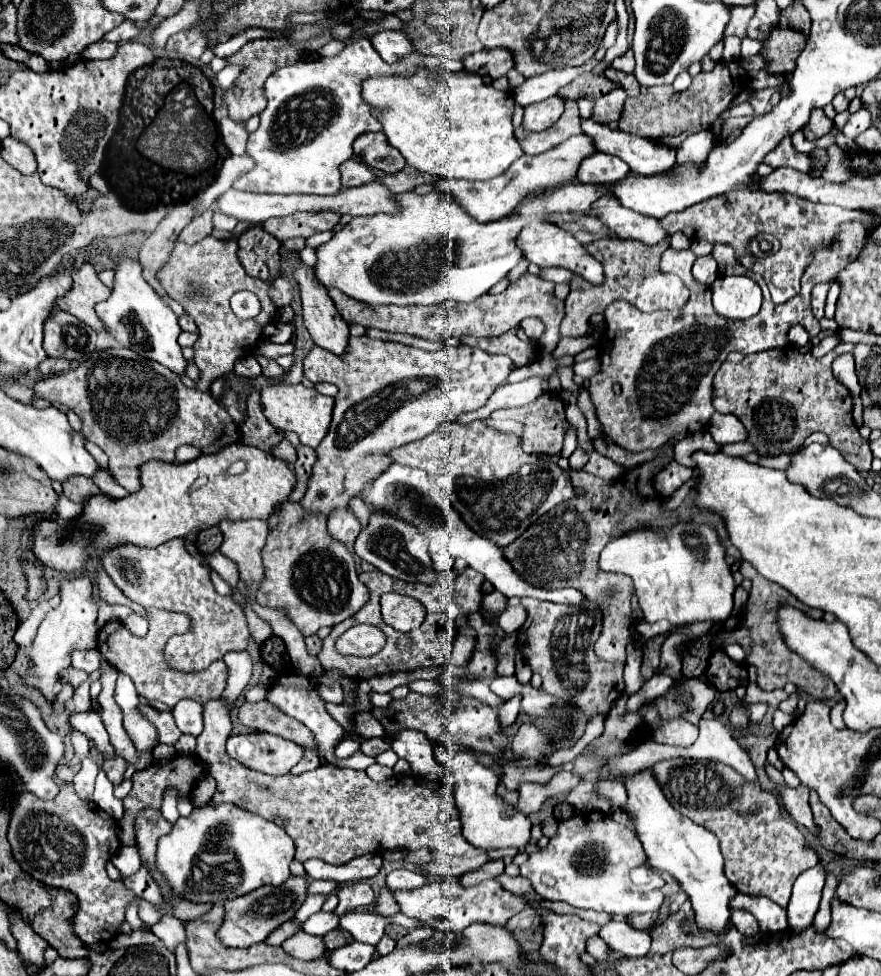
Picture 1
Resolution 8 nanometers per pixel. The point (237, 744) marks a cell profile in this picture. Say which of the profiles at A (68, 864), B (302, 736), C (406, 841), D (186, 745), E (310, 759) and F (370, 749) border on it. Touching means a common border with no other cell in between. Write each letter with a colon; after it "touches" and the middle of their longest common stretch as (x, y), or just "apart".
A: apart
B: touches (280, 735)
C: touches (248, 766)
D: apart
E: touches (299, 761)
F: apart

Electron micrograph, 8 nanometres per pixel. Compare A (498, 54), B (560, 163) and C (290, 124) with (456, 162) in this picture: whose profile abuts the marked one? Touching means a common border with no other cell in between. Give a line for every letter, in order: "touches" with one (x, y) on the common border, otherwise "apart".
A: touches (475, 74)
B: touches (484, 180)
C: touches (387, 74)

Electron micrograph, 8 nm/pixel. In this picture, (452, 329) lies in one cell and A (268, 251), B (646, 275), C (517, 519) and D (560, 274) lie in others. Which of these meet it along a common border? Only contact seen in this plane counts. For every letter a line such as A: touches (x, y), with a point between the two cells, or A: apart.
A: apart
B: touches (562, 319)
C: apart
D: touches (545, 279)

